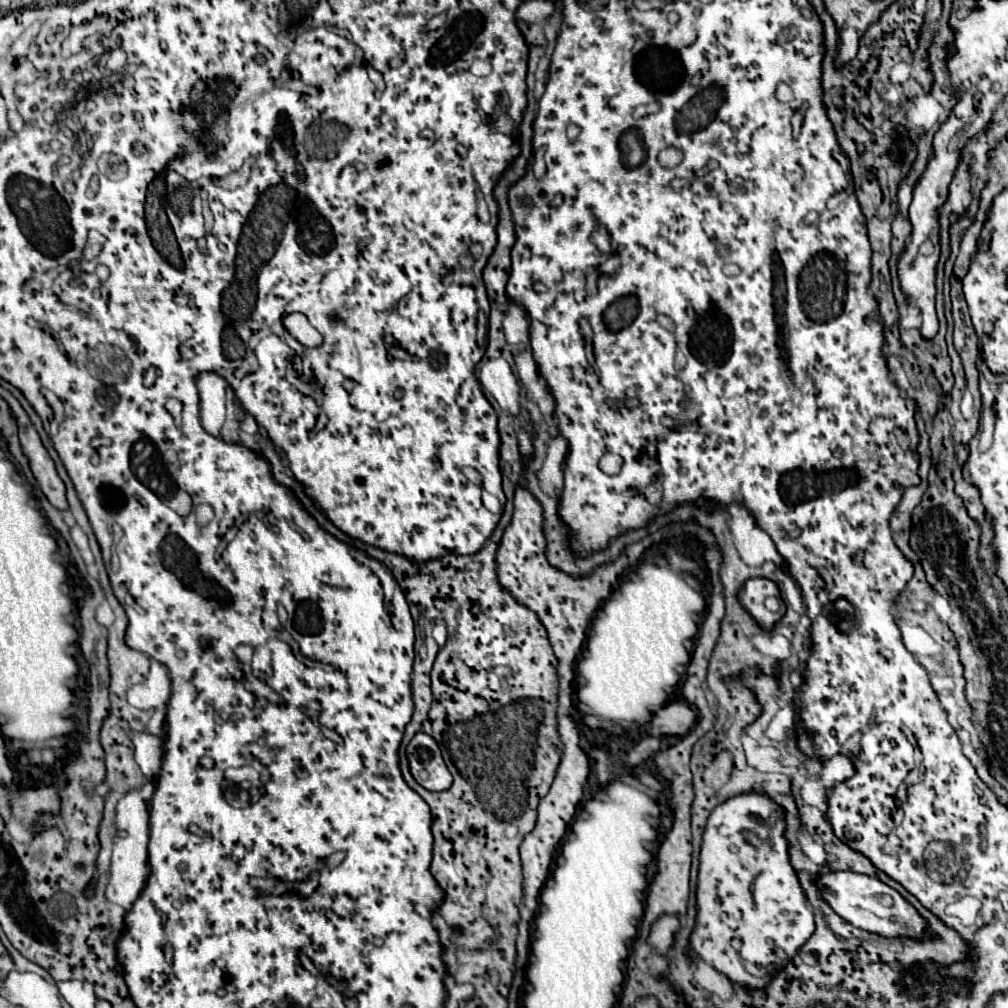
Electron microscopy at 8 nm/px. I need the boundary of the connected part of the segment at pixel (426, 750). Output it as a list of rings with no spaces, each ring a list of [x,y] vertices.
[[[418,732],[410,740],[406,756],[410,762],[410,772],[422,788],[430,792],[442,792],[452,786],[452,774],[442,760],[438,744],[428,734]]]

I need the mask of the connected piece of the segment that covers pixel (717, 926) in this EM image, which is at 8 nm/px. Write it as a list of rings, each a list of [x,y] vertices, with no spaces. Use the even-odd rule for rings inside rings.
[[[742,792],[738,796],[728,798],[726,802],[718,804],[706,824],[702,852],[700,852],[700,874],[698,874],[698,916],[696,916],[696,930],[690,938],[690,948],[710,966],[720,970],[730,978],[734,984],[764,988],[772,966],[778,964],[778,950],[784,952],[782,964],[786,964],[796,950],[814,934],[814,914],[806,900],[806,894],[800,886],[798,874],[790,864],[790,844],[784,836],[786,824],[784,822],[770,822],[772,814],[772,800],[764,792]],[[742,938],[742,948],[734,950],[730,940]],[[744,962],[756,964],[768,976],[752,976],[746,972]]]

